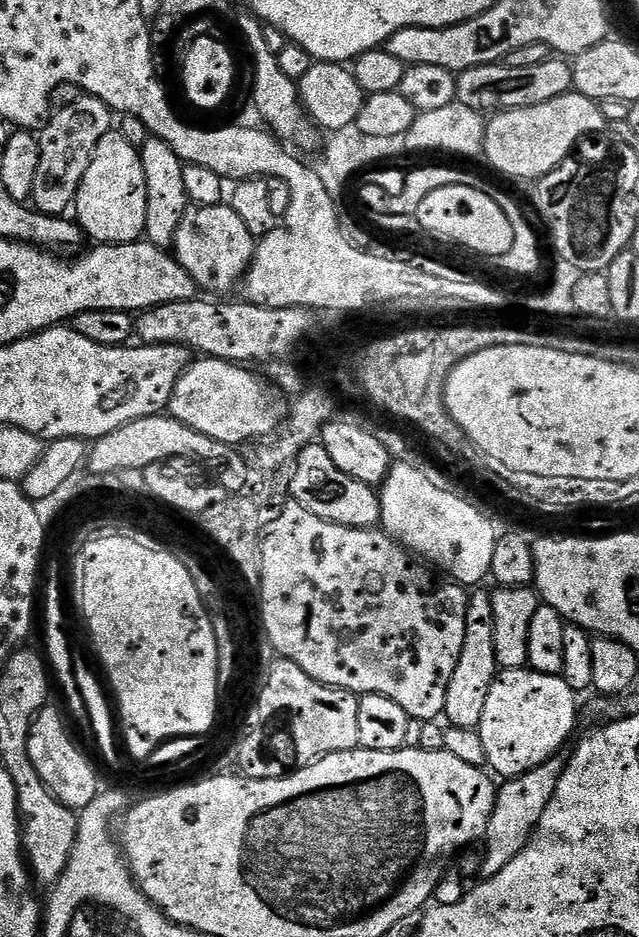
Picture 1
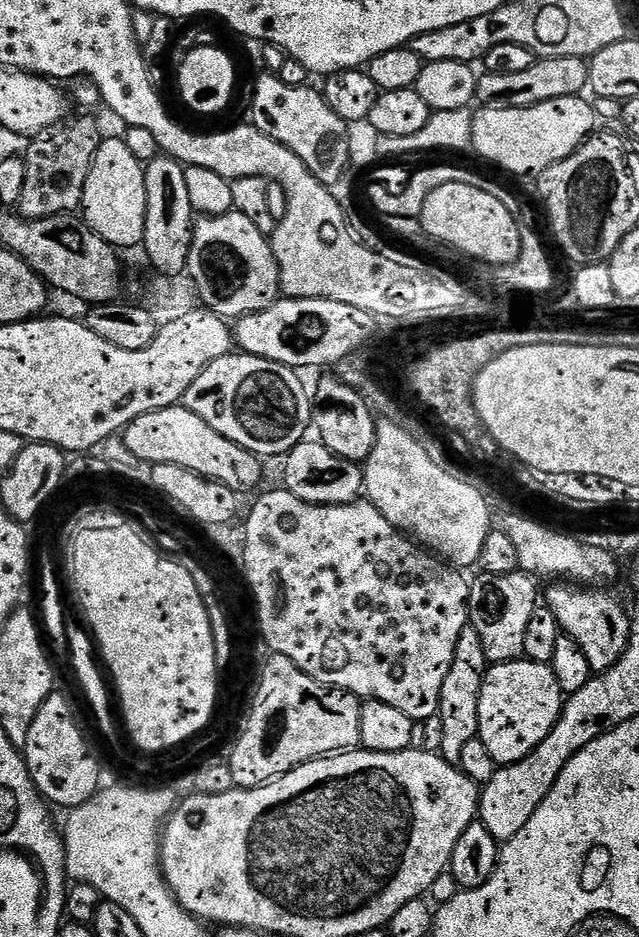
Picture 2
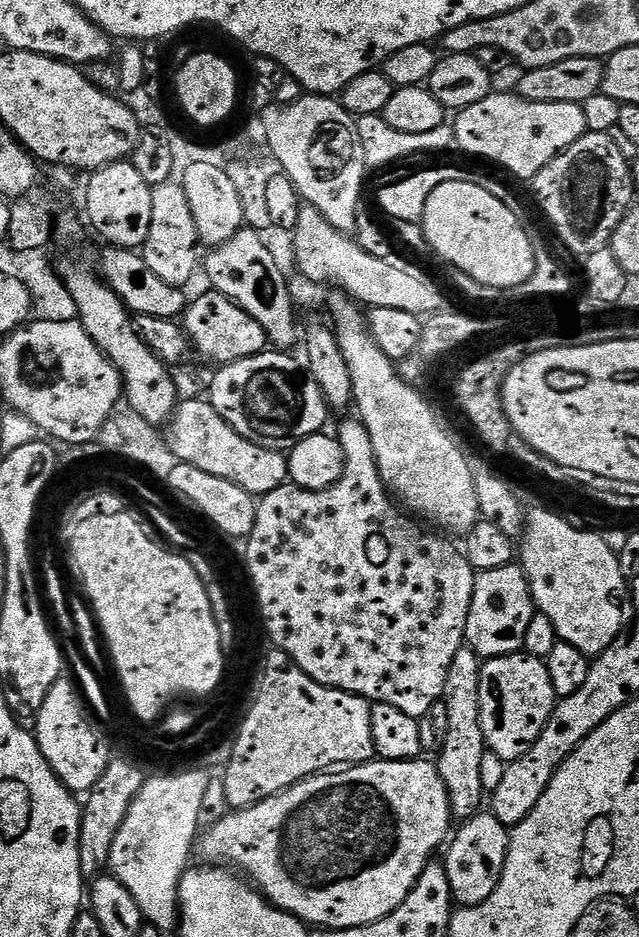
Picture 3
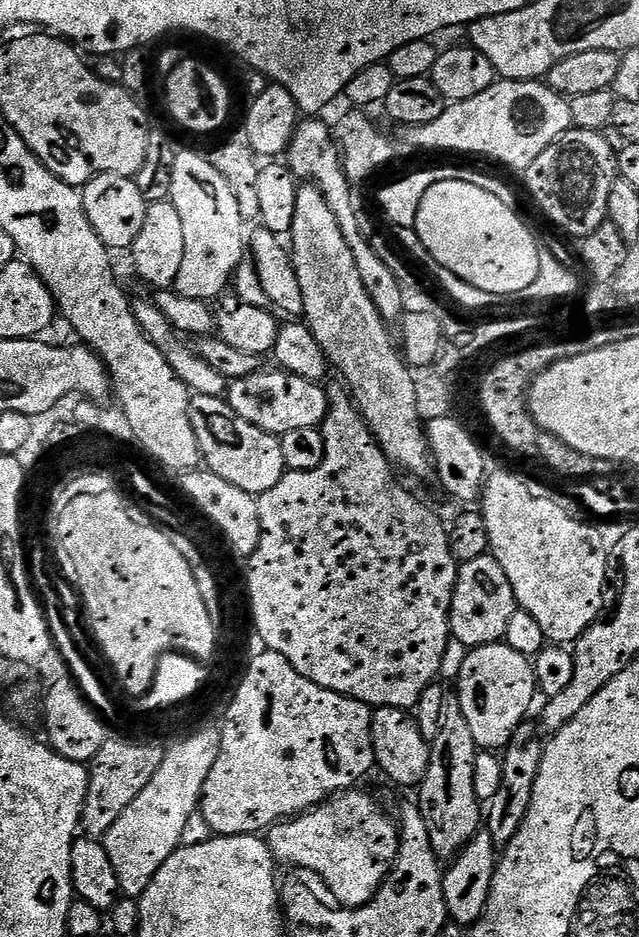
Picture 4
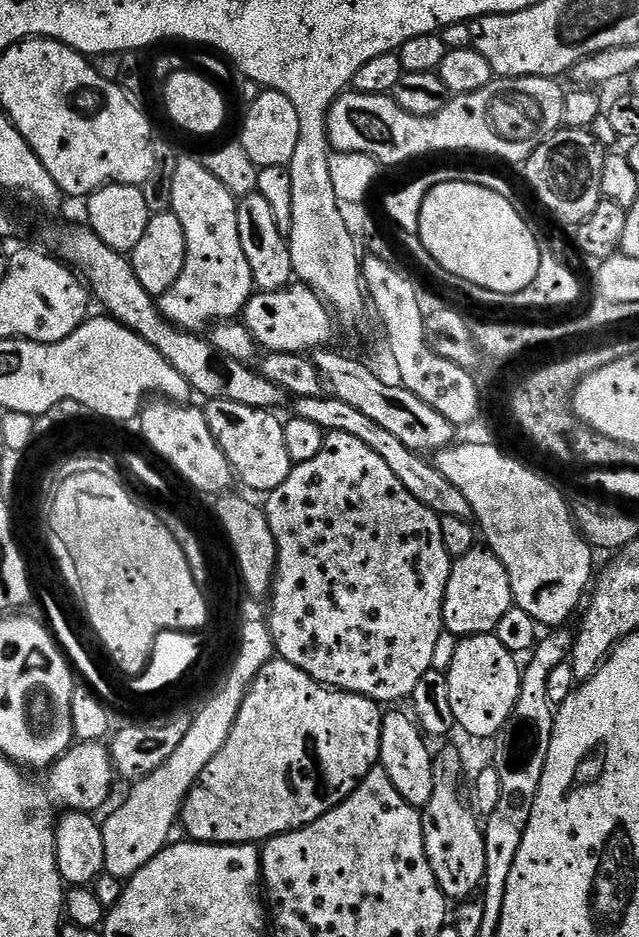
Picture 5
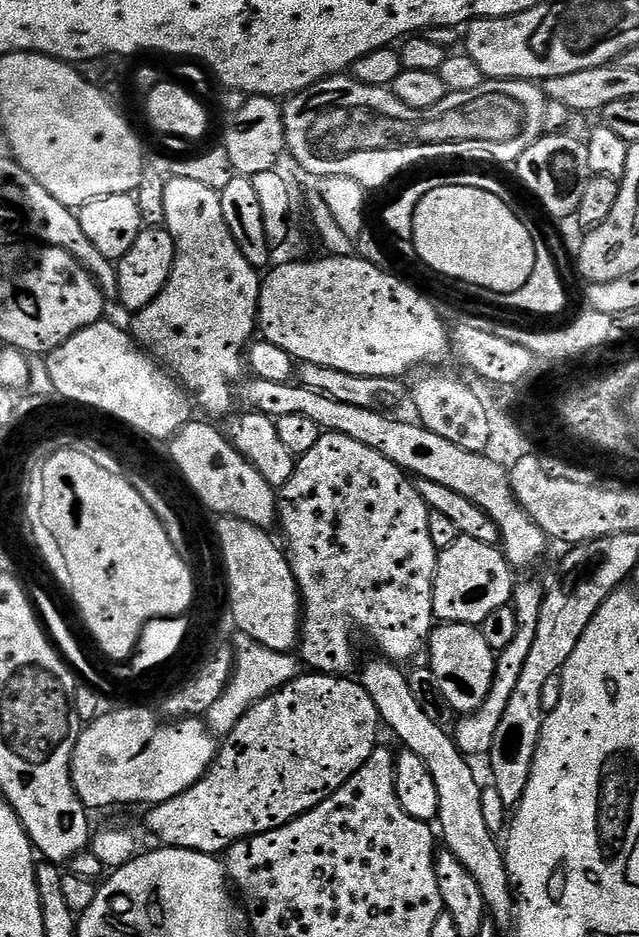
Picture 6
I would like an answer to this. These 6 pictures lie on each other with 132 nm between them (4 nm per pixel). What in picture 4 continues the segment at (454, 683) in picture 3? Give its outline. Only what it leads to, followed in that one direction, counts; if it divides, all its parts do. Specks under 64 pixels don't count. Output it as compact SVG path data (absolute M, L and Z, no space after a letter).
M449 703L446 709L442 734L431 744L432 757L423 784L419 785L418 807L426 818L430 842L441 861L448 862L460 855L482 828L482 802L474 794L474 764L478 749L470 726L460 712L459 703Z

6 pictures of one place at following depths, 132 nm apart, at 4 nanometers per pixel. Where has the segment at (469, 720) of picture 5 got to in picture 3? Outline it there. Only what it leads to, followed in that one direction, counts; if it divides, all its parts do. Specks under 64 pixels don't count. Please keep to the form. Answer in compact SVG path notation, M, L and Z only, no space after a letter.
M519 651L513 656L493 656L483 661L480 669L480 725L487 751L493 752L505 762L522 758L522 754L526 754L526 750L534 746L557 703L548 665L541 657Z

